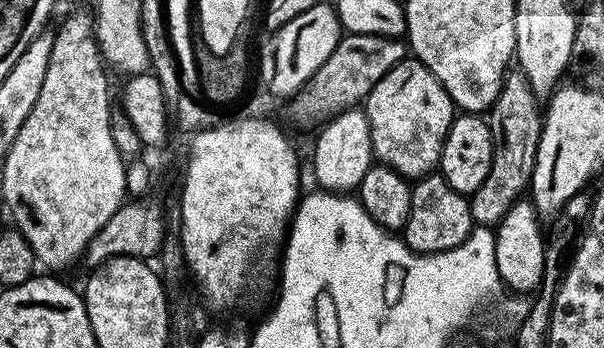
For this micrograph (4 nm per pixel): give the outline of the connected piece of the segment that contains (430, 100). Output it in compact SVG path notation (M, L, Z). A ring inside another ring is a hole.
M422 61L399 62L365 98L363 108L371 127L373 156L380 164L400 173L406 179L420 179L436 170L441 152L453 126L455 106L447 91Z

